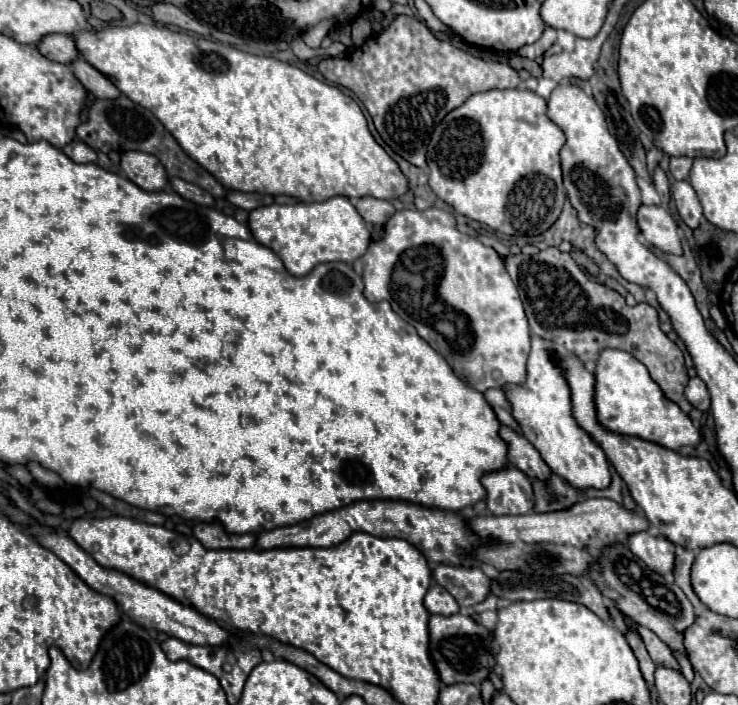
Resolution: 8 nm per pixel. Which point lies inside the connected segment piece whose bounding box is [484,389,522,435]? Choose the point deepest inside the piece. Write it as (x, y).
(496, 398)

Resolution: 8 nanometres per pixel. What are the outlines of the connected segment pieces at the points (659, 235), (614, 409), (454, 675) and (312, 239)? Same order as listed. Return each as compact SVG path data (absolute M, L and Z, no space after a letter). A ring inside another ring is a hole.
M640 205L636 223L646 243L668 253L682 253L680 237L676 233L676 221L662 205Z
M606 349L600 353L594 373L596 415L606 429L654 441L672 451L680 451L686 445L696 447L702 441L700 429L696 429L692 419L664 395L660 385L650 377L648 369L634 355L618 349Z
M432 615L430 617L430 653L434 659L434 665L440 673L440 679L444 685L454 683L474 683L482 685L490 677L490 653L496 653L494 633L488 631L482 623L474 621L470 615Z
M332 197L322 203L296 203L296 205L268 205L250 211L248 227L254 239L272 249L284 263L290 275L302 277L312 271L318 263L344 261L352 263L364 255L370 243L370 231L364 219L358 215L350 199Z

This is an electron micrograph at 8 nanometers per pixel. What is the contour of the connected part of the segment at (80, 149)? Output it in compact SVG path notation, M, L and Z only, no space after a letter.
M74 139L72 143L68 143L64 149L64 155L68 155L74 163L94 163L96 161L96 153L92 147L88 147L84 141Z

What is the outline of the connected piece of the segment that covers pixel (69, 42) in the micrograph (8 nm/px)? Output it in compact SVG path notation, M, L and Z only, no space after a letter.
M46 35L40 45L38 45L40 53L56 63L72 63L72 59L80 57L80 51L76 47L76 41L70 35Z

